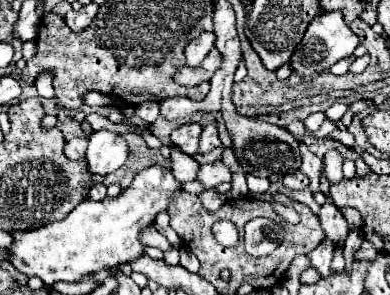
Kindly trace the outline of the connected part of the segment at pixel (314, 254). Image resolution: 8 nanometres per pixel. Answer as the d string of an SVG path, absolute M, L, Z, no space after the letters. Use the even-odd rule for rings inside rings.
M325 239L323 243L317 245L317 249L313 249L309 253L311 265L321 273L321 277L327 277L331 273L331 259L333 259L333 243L329 239Z

